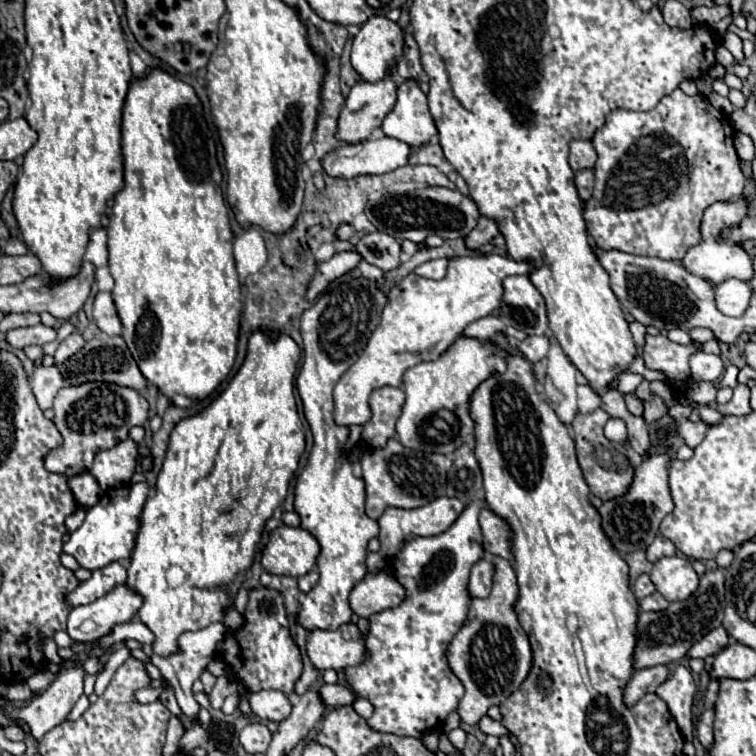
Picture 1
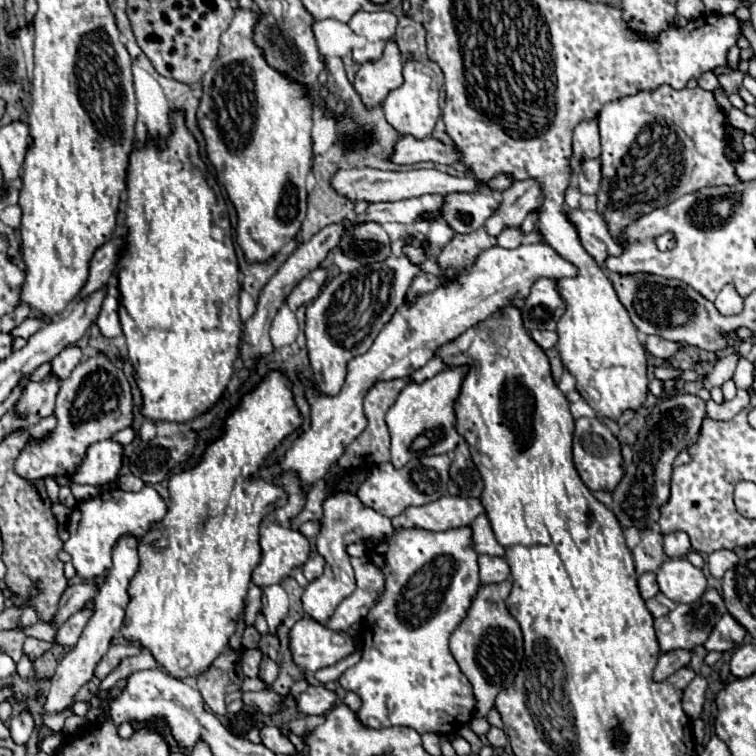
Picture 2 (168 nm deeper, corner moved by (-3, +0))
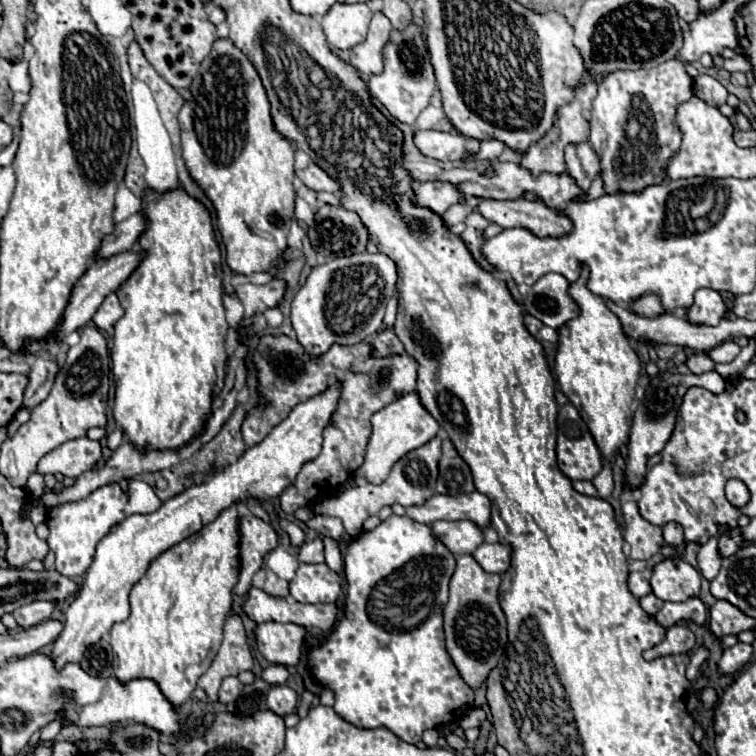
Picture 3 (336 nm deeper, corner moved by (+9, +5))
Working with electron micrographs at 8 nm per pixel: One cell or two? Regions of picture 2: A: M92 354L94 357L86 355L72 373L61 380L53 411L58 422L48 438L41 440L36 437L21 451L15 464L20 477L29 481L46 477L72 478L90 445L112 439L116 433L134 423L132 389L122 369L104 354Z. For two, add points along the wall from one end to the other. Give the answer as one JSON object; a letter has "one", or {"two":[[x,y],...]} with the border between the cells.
{"A":"one"}

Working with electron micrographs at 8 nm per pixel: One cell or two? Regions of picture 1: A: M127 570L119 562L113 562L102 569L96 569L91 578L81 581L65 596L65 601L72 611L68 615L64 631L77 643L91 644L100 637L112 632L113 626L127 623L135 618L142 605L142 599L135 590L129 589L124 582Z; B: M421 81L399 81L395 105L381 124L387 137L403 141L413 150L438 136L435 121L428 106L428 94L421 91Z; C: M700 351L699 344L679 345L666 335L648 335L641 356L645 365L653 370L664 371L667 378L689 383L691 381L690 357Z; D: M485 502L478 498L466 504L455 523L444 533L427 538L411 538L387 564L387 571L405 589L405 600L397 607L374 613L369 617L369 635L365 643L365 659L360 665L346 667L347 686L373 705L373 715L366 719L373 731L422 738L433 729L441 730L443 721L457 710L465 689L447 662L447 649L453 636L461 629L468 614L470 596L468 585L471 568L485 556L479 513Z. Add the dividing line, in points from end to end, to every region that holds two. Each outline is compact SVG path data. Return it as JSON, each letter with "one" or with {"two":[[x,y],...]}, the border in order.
{"A":{"two":[[123,584],[115,585],[105,594],[91,602],[79,604],[72,608]]},"B":"one","C":"one","D":"one"}

